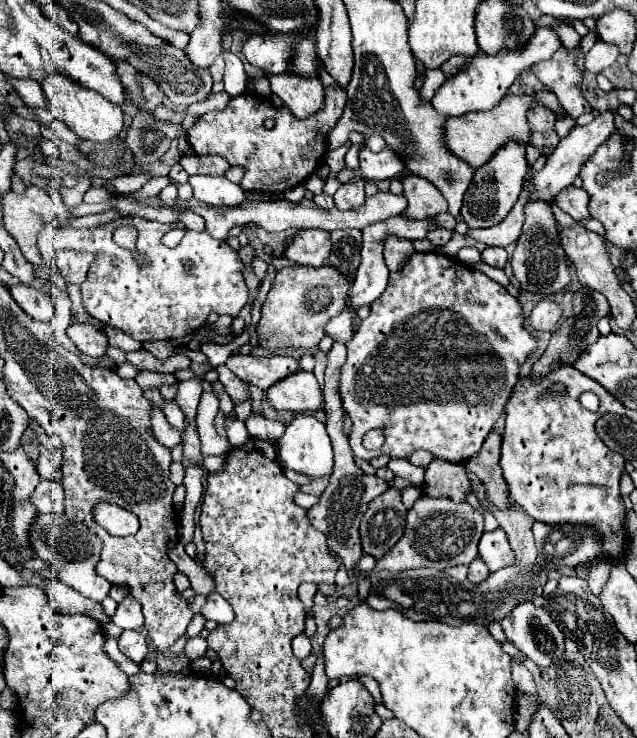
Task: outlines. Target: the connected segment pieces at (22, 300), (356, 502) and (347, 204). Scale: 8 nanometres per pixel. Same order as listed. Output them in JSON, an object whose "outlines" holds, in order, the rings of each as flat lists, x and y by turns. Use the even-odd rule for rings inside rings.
{"outlines":[[[25,284,13,286,9,292,11,292,13,300,15,300,31,318,43,320,43,322,53,322,53,318,55,318,55,302,53,302,47,294,35,290,35,288,31,288,31,286,25,286]],[[335,342,327,356,329,356,329,364,325,370,323,396,325,396,325,404,327,404,327,408,325,408,327,410,327,432,329,432,329,438,331,438,333,450,335,450,335,466,333,466,329,486,325,488,325,492,319,498,319,504,315,504,309,510,309,520,311,520,311,524,315,524,317,530,321,530,327,536,329,548,343,560,345,570,355,570,355,566,359,564,359,560,363,556,363,548,361,548,361,540,359,540,359,522,361,522,369,502,373,498,377,498,379,494,387,492,389,482,383,478,365,474,355,464,355,454,343,434,343,404,339,398,339,370,347,362,347,348,343,344]],[[353,178,347,184,343,184,333,196,335,206,339,210,351,210,351,208,361,206,365,202,365,192,363,192,365,182,367,180,363,180,363,178]]]}

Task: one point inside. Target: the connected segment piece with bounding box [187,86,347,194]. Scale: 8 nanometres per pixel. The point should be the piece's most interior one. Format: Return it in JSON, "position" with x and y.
{"position":[277,151]}

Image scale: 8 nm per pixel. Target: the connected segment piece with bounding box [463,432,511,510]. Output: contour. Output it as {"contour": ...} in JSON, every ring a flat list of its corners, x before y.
{"contour":[[491,432,483,448,463,466,483,482,487,504,497,510,507,510,511,508,511,500,509,500,507,482,499,466,499,458,501,458,501,436,497,432]]}

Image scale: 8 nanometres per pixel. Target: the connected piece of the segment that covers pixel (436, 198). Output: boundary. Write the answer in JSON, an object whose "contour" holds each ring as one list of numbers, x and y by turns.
{"contour":[[405,176,403,180,403,196,409,206,405,210,407,218,431,218,441,212,447,212,447,200,435,186,421,176]]}

